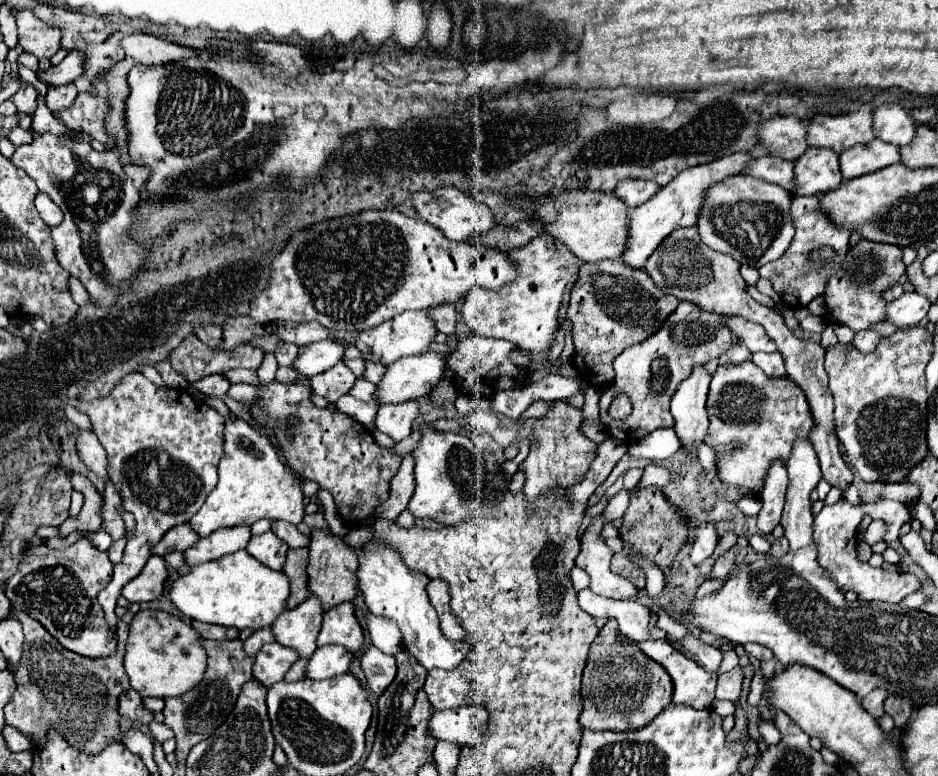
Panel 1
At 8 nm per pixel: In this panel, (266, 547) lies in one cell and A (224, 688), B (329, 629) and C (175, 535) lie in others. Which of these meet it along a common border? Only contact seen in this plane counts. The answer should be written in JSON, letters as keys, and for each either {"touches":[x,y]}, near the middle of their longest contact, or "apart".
{"A":"apart","B":"apart","C":"apart"}

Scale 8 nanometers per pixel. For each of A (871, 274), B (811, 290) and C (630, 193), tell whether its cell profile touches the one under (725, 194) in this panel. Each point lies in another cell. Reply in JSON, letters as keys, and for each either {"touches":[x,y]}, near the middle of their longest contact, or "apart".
{"A":"apart","B":{"touches":[792,237]},"C":"apart"}

